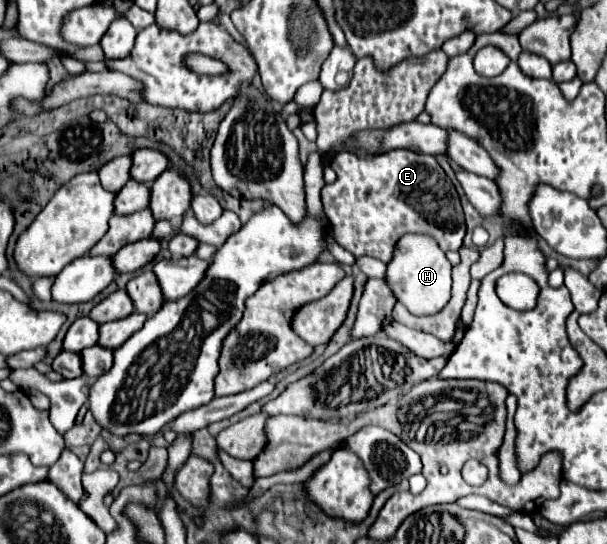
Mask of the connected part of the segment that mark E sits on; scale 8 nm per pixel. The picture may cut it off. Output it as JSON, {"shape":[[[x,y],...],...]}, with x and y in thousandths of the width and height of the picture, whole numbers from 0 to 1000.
{"shape":[[[643,278],[643,285],[616,292],[590,292],[586,285],[547,285],[544,307],[554,314],[557,329],[530,344],[534,392],[544,403],[550,443],[577,461],[586,476],[596,469],[619,472],[643,483],[649,472],[649,454],[666,428],[708,428],[722,443],[728,461],[755,461],[768,432],[764,388],[745,333],[735,325],[731,311],[712,285],[689,285],[682,278]]]}

